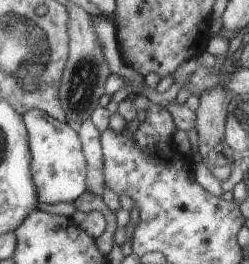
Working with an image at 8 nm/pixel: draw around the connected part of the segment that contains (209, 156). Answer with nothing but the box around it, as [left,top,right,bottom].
[195,87,233,183]

